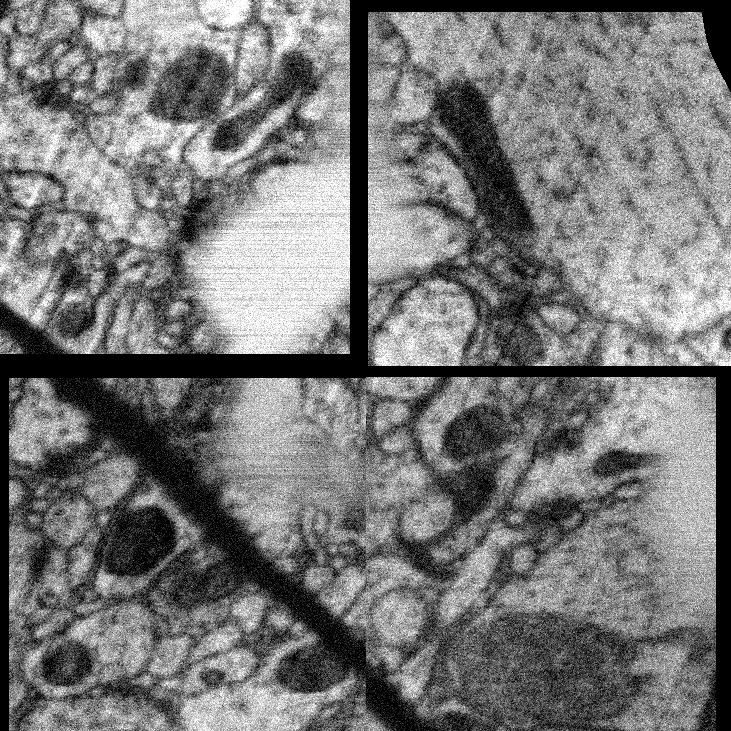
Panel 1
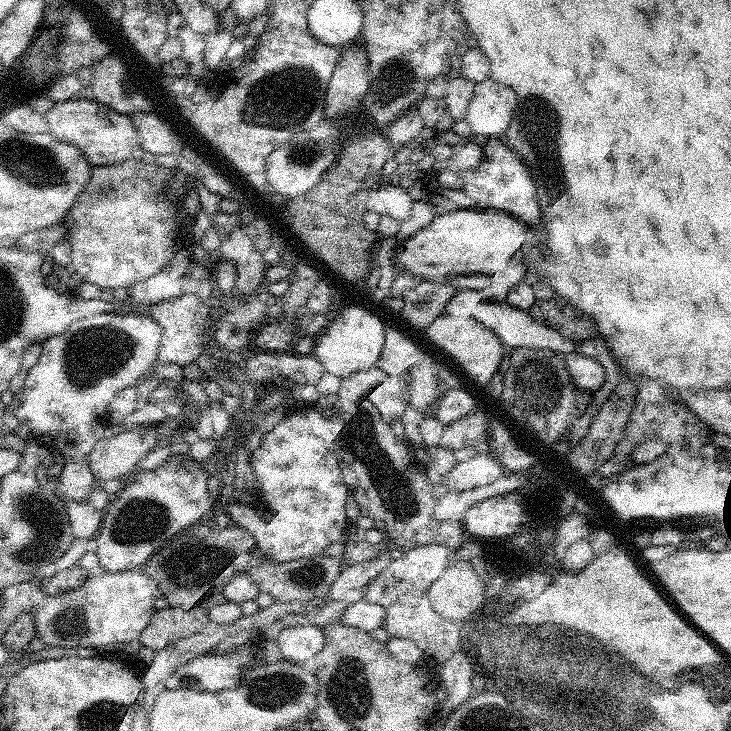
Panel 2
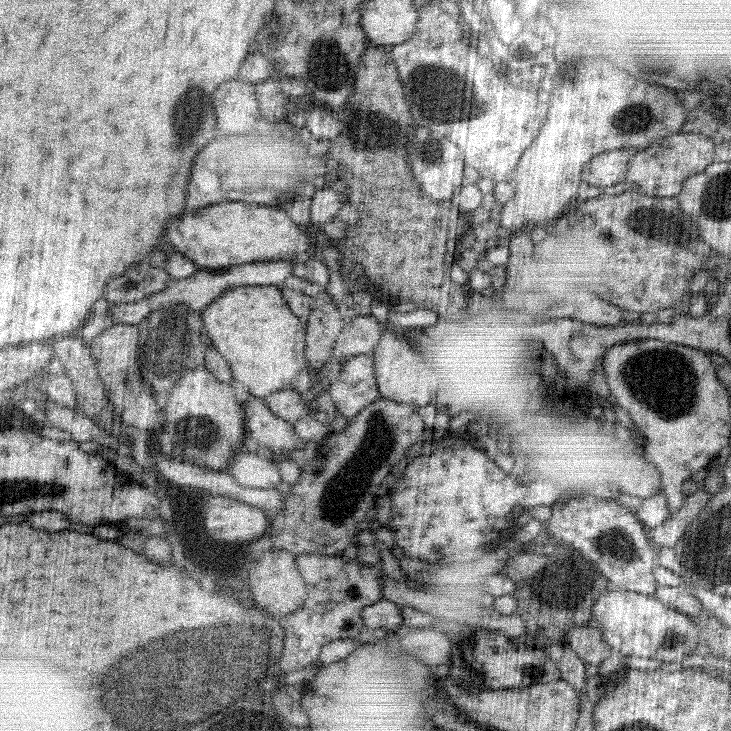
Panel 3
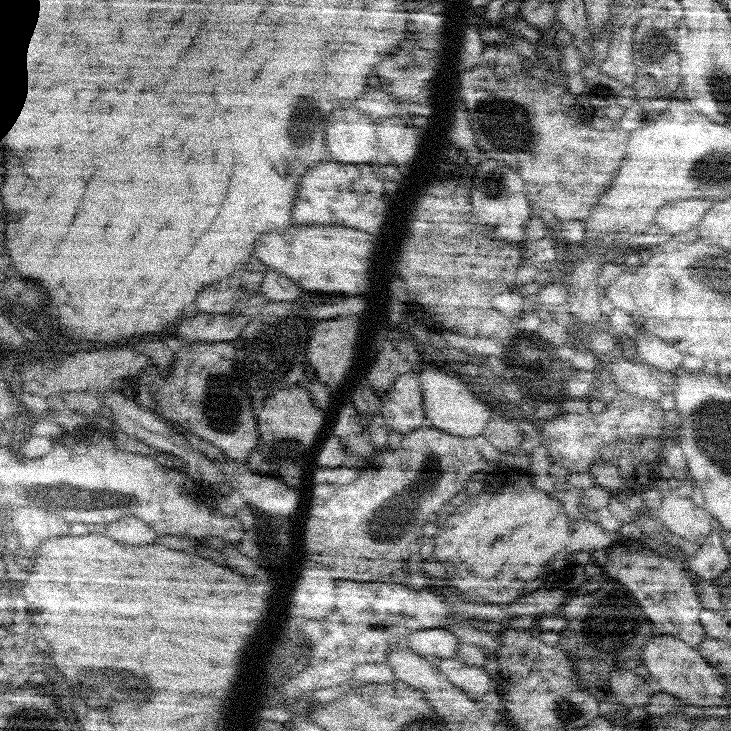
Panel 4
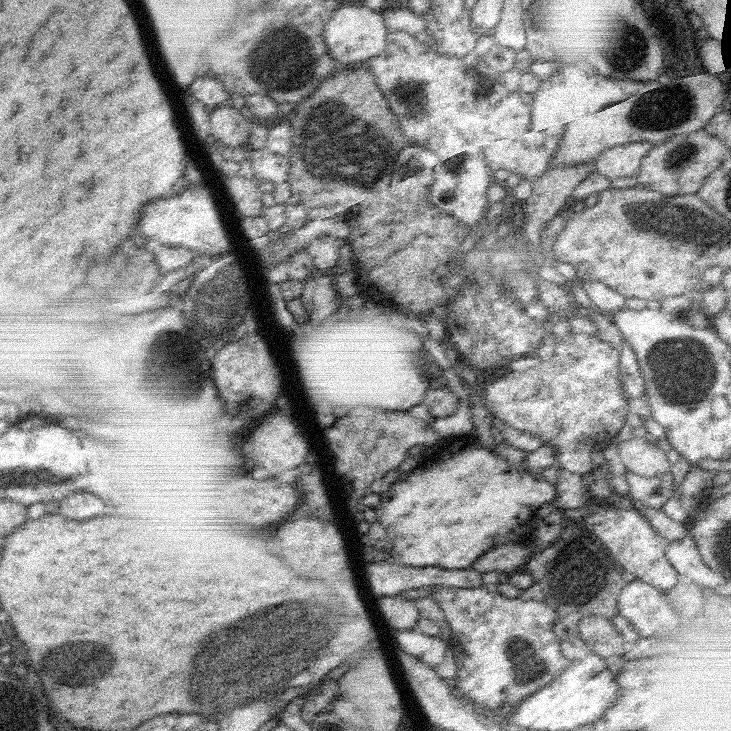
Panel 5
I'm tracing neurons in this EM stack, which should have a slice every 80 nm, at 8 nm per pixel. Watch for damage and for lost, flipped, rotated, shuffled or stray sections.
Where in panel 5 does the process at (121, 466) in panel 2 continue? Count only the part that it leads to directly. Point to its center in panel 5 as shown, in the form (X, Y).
(640, 457)

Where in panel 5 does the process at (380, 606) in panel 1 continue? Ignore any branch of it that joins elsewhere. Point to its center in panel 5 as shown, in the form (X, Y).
(315, 549)

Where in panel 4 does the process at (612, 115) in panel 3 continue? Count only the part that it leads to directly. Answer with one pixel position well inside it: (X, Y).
(681, 155)

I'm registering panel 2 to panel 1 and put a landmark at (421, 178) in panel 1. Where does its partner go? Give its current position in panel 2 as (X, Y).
(487, 190)

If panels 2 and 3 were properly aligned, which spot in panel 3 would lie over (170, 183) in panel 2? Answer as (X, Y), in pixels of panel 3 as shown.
(590, 216)

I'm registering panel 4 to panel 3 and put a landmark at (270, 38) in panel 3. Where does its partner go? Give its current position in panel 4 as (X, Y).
(396, 72)

